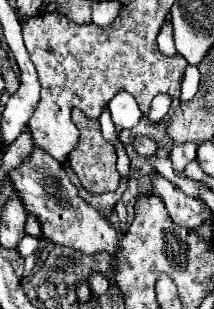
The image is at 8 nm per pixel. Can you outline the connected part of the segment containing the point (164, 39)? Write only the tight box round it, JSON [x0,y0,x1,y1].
[158,24,176,56]

